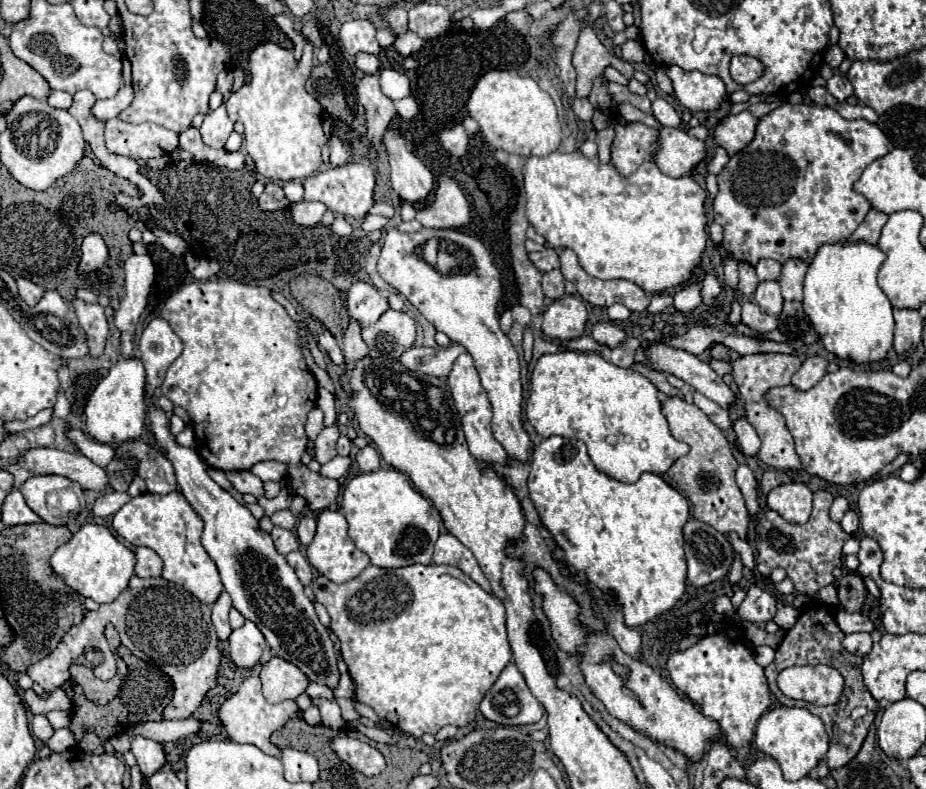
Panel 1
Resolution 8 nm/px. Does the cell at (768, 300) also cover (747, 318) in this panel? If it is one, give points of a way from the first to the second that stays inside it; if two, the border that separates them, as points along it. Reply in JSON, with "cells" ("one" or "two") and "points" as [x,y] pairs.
{"cells":"two","points":[[752,299],[753,302],[756,302],[760,306],[760,309],[764,311],[764,313],[767,313],[772,317],[779,318]]}

